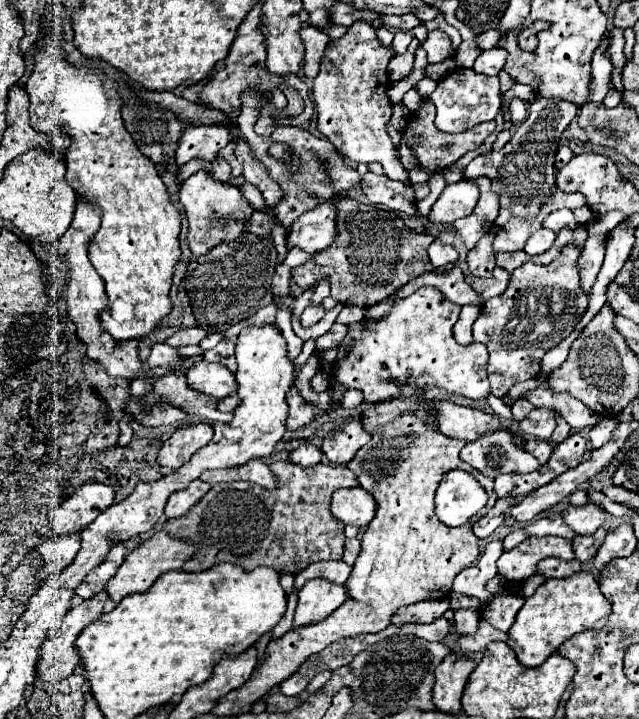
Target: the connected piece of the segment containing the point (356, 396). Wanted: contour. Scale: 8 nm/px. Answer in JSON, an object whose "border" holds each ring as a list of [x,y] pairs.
{"border":[[[352,389],[352,391],[346,391],[346,393],[344,393],[342,407],[346,407],[346,409],[356,409],[356,407],[358,407],[362,401],[364,401],[364,395],[362,395],[360,391]]]}

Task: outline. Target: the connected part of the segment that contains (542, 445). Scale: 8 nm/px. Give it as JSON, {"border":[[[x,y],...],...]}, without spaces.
{"border":[[[530,439],[530,441],[526,441],[524,449],[526,449],[528,453],[532,453],[532,455],[540,461],[540,465],[548,463],[548,459],[550,459],[550,455],[552,455],[552,451],[554,451],[554,449],[550,447],[550,443],[546,443],[546,441],[538,441],[538,439]]]}

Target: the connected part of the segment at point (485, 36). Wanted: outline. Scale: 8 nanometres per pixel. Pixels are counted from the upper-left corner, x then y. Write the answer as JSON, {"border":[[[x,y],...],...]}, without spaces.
{"border":[[[496,29],[496,31],[486,31],[486,33],[480,33],[480,35],[476,37],[476,47],[478,47],[480,51],[492,49],[492,47],[496,47],[498,39],[500,39],[500,31],[498,31],[498,29]]]}

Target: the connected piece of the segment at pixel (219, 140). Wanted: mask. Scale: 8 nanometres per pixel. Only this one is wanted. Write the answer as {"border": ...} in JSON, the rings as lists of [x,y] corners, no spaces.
{"border":[[[200,125],[200,127],[186,127],[178,149],[174,153],[176,165],[184,165],[190,159],[206,159],[214,161],[216,153],[226,147],[230,141],[230,133],[224,125]]]}

